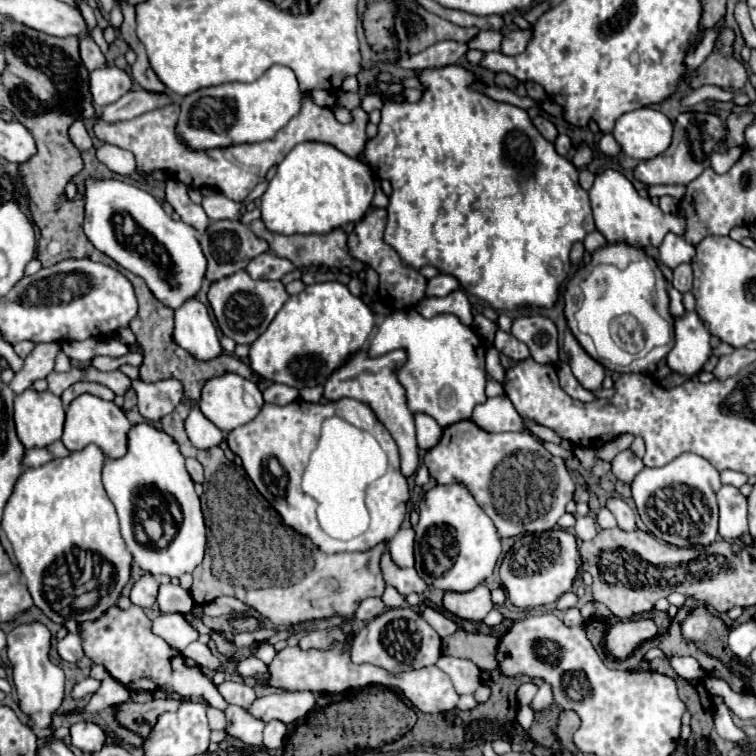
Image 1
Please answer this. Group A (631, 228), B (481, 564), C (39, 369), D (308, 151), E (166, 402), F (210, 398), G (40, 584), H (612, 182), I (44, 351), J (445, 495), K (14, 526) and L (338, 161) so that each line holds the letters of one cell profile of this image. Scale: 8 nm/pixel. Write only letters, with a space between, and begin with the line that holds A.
A H
B J
C I
D L
E
F
G K

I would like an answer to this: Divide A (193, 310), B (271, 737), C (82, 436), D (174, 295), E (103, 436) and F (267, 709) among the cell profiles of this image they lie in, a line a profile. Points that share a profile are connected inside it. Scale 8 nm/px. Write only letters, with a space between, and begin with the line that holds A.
A
B
C E
D
F

